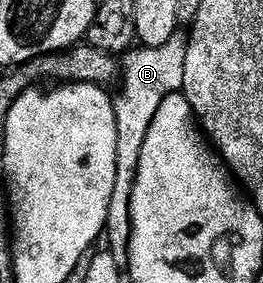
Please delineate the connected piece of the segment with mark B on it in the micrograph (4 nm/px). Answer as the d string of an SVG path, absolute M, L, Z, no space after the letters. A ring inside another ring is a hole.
M179 31L159 48L147 48L145 46L134 48L124 54L121 61L121 89L120 95L114 98L113 110L116 115L116 183L115 192L111 197L111 206L108 207L107 223L105 224L105 240L107 239L107 249L115 257L119 266L126 266L129 262L130 232L133 229L133 218L130 211L130 199L133 198L134 183L137 181L139 155L142 145L146 141L147 131L150 130L151 120L155 117L159 104L163 99L173 93L182 90L184 68L186 66L188 34Z

